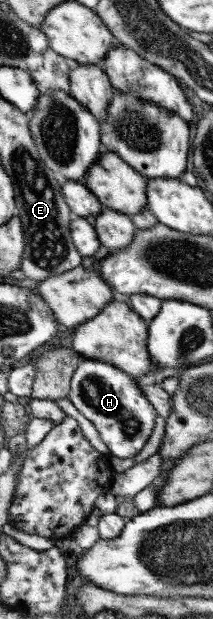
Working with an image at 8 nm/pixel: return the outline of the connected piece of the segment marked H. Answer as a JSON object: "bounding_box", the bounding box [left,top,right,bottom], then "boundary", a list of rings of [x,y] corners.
{"bounding_box":[67,359,156,458],"boundary":[[[80,359],[69,380],[67,399],[95,426],[109,454],[133,458],[147,442],[154,427],[156,412],[137,388],[137,380],[119,368],[95,359]]]}

